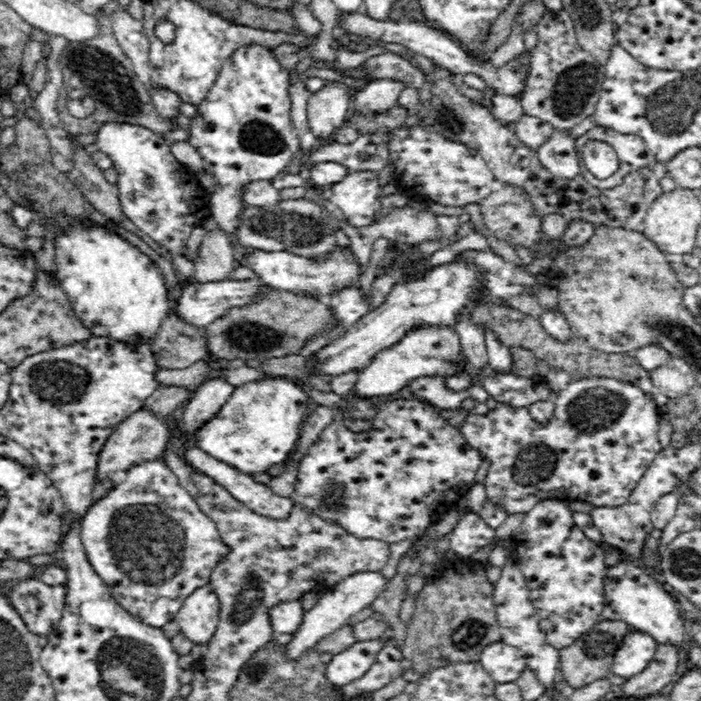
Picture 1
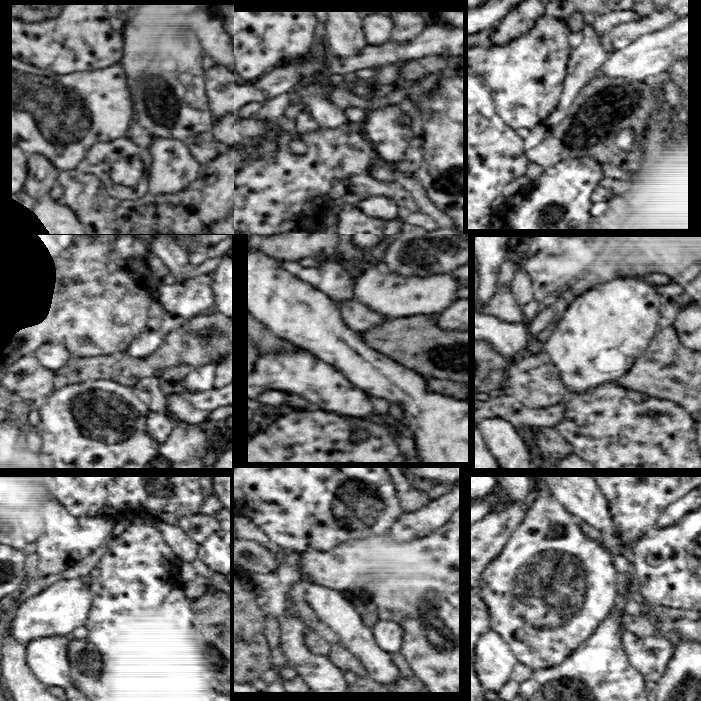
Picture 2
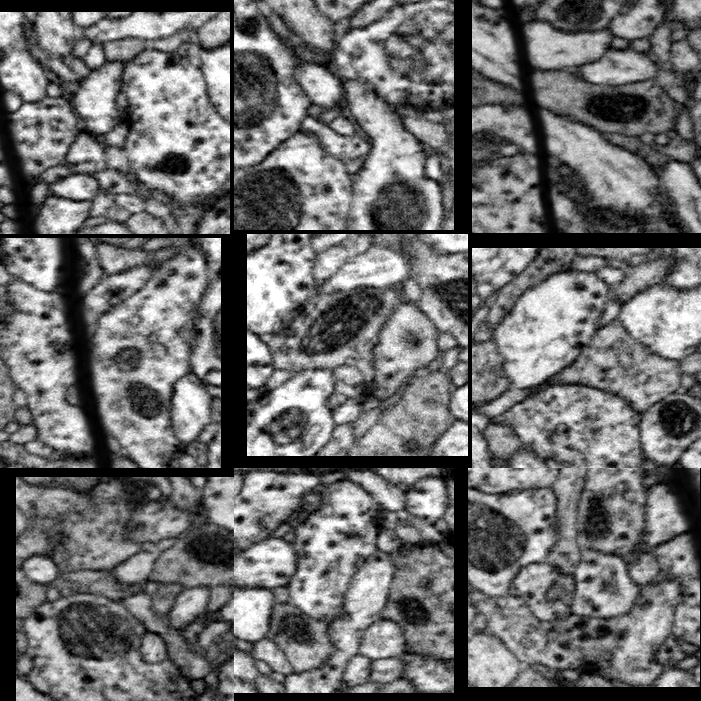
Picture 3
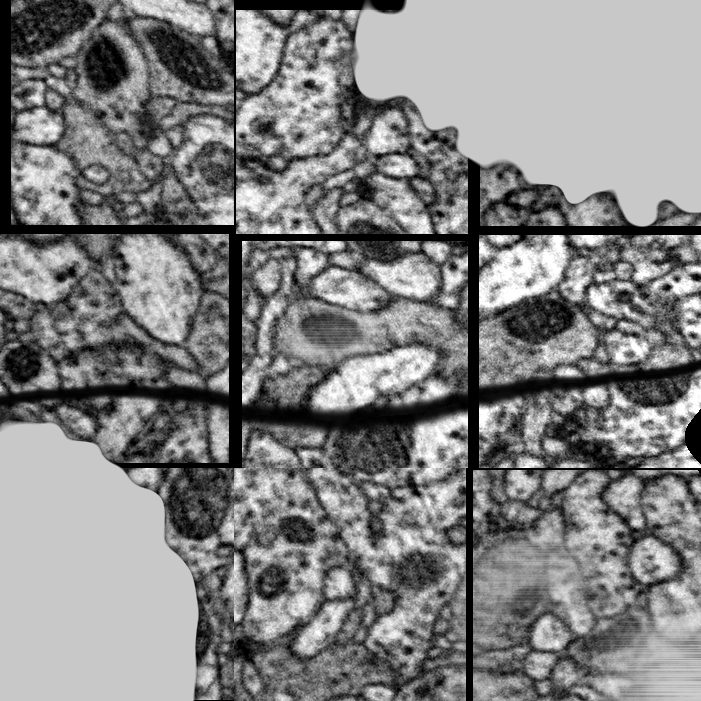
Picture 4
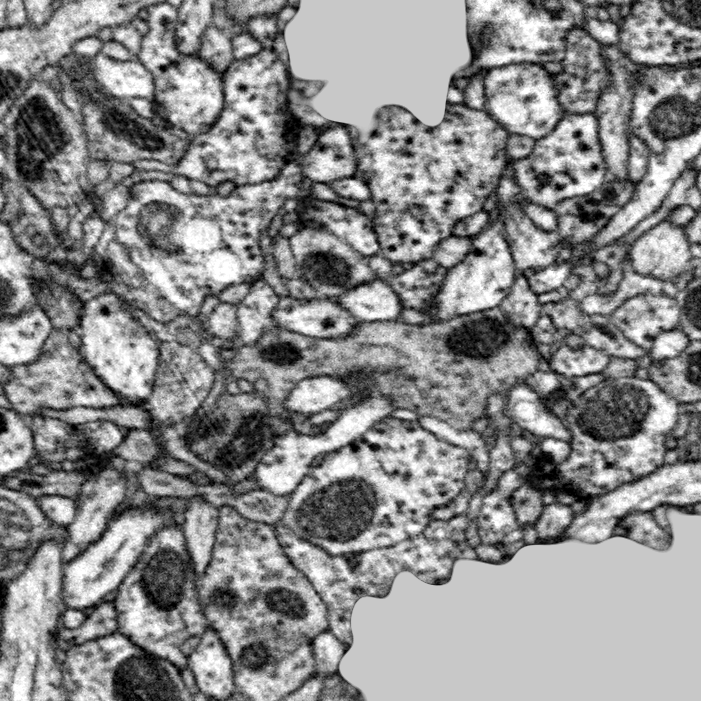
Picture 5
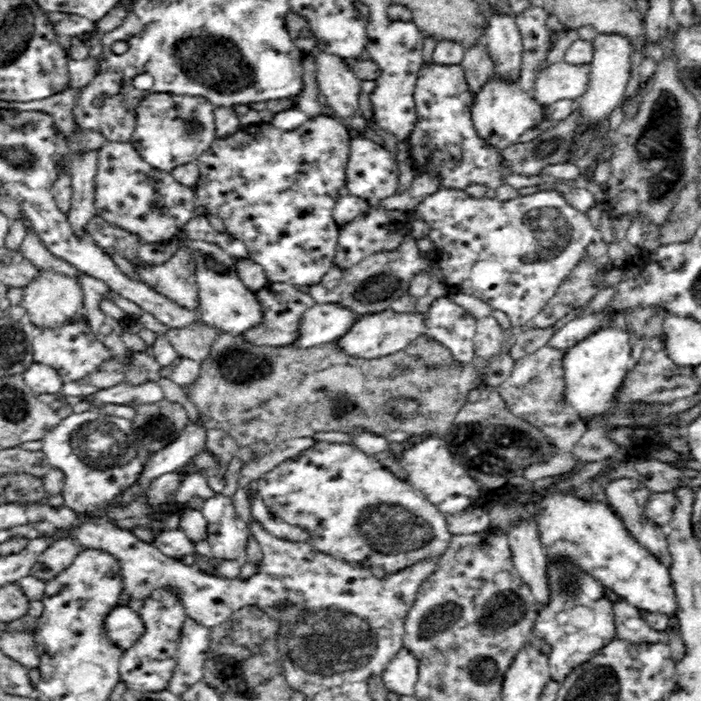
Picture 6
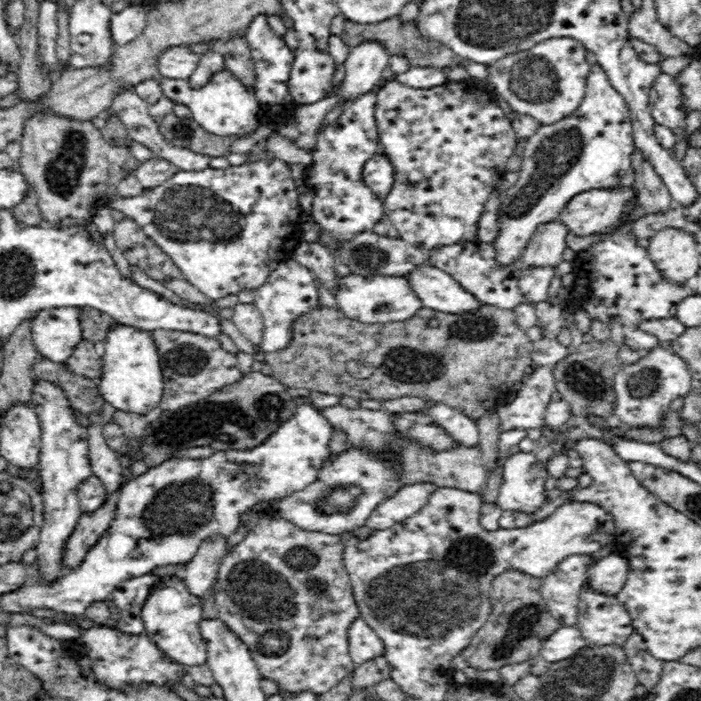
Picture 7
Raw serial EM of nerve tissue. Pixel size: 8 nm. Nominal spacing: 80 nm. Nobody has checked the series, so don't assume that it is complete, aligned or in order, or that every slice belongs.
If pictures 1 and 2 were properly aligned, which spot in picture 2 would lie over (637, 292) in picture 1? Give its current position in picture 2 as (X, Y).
(69, 295)

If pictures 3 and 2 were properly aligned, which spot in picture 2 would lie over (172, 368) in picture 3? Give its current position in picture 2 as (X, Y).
(480, 627)

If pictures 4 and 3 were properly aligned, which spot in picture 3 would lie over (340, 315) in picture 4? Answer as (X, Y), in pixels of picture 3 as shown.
(606, 92)

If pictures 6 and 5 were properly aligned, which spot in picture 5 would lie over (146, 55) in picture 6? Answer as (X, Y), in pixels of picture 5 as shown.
(547, 25)

